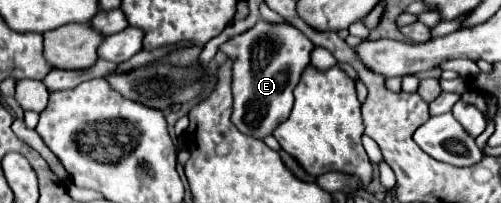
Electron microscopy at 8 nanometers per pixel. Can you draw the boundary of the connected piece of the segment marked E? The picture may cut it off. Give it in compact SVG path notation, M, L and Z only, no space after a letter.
M259 20L251 30L233 36L221 50L233 60L233 124L249 136L263 140L293 108L293 88L311 64L313 42L289 22L269 24Z

